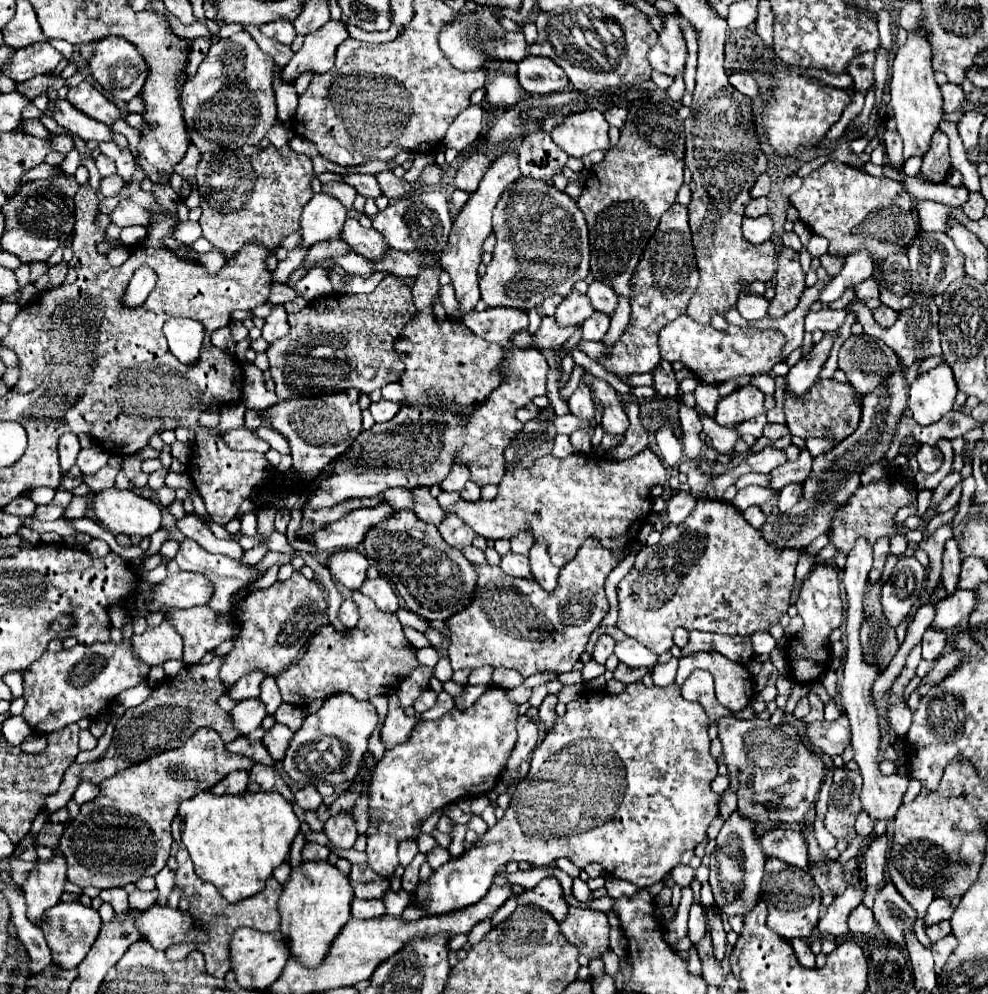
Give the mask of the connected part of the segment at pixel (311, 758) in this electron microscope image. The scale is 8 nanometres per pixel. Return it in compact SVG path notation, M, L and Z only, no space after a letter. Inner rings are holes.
M349 694L331 696L323 702L323 706L317 712L303 718L303 728L299 732L295 732L295 736L293 736L293 740L287 748L287 754L283 758L283 770L287 772L287 776L291 780L303 782L303 784L319 784L319 782L343 784L343 782L351 782L357 774L357 768L359 768L359 762L361 762L363 754L367 752L367 742L369 742L369 736L375 728L377 728L377 714L375 714L375 710L369 702L353 700ZM323 740L329 742L325 750L323 750L325 744L321 744Z

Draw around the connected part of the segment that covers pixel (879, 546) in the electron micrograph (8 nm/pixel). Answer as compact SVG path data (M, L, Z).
M881 538L875 542L875 564L873 564L873 570L869 572L869 580L879 580L881 574L883 574L883 566L885 566L885 560L887 556L891 554L889 552L889 538Z

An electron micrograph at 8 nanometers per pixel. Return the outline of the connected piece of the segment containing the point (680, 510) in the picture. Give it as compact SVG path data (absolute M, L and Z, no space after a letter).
M677 492L669 498L665 514L669 524L681 524L689 512L695 508L695 500L689 492Z

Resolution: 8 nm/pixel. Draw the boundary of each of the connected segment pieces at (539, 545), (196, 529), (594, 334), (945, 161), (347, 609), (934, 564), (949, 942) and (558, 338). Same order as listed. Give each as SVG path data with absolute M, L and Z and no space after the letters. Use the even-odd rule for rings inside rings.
M535 540L531 550L529 550L529 562L531 562L531 574L533 578L545 588L553 590L557 586L557 576L559 568L553 566L549 554L547 554L547 542L545 540Z
M185 514L181 520L177 520L177 528L183 536L201 544L207 552L223 554L223 556L229 556L233 560L239 560L243 556L243 548L237 542L217 540L213 536L213 532L209 530L209 526L205 522L201 522L201 518L195 516L195 514Z
M589 316L585 322L583 322L583 338L585 340L595 340L595 342L599 342L603 336L605 336L605 332L607 332L607 328L609 328L609 320L605 320L605 316Z
M935 132L931 138L931 148L929 152L923 156L923 164L921 164L921 172L925 176L927 182L939 184L947 178L947 172L951 168L949 162L949 138L943 132Z
M345 600L339 608L339 620L343 622L345 628L355 628L359 620L359 608L353 604L353 600Z
M939 526L927 540L923 540L919 546L929 554L929 578L927 578L927 592L931 594L933 588L937 586L939 578L941 578L941 556L943 556L943 548L945 542L953 538L953 528L951 526Z
M953 934L945 936L943 940L933 944L933 956L935 956L935 970L941 970L947 962L947 958L951 956L951 952L957 948L957 940Z
M545 316L541 320L541 326L537 332L529 332L529 330L521 330L517 332L517 336L511 338L513 346L517 348L537 348L537 350L545 350L545 348L559 348L567 342L567 338L577 330L577 326L573 328L557 328L557 322L551 316Z

